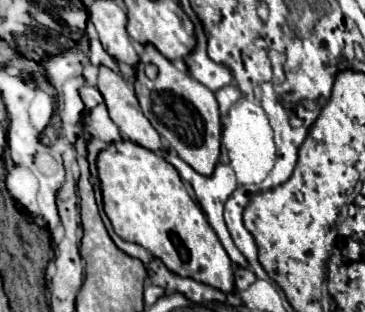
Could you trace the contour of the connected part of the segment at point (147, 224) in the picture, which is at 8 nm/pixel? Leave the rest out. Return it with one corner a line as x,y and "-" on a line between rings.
118,141
110,143
106,151
98,155
98,173
102,181
102,197
104,197
104,211
114,227
114,231
130,243
142,245
154,257
160,257
172,273
180,273
180,277
192,277
204,285
212,285
224,293
234,291
234,263
230,261
228,253
224,251
222,243
218,241
214,229
210,227
206,215
198,207
198,203
186,191
178,171
162,159
160,153
148,151
132,141

